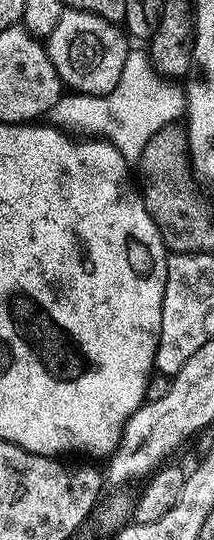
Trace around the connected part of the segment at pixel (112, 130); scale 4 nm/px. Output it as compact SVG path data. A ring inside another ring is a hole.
M132 48L125 59L121 79L117 79L117 87L113 87L113 91L100 97L77 92L64 95L56 105L51 106L49 117L64 131L74 131L91 139L108 141L113 147L117 147L117 151L121 151L128 163L135 163L145 151L152 135L161 131L165 125L178 122L184 116L186 107L184 86L160 73L144 50L142 53L141 50Z

